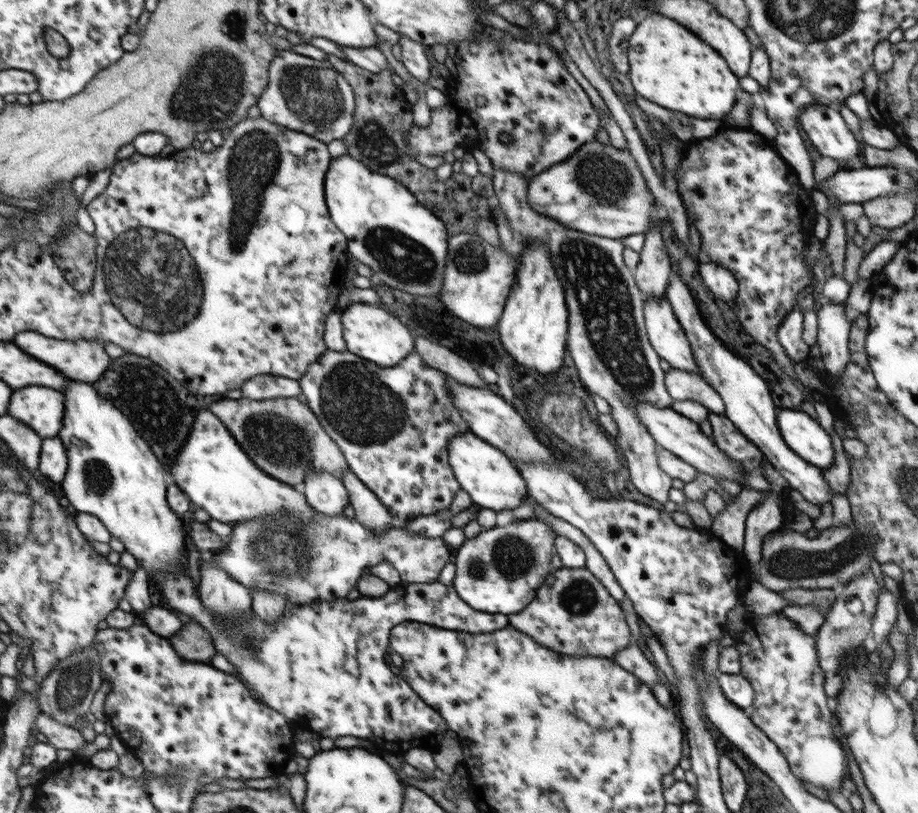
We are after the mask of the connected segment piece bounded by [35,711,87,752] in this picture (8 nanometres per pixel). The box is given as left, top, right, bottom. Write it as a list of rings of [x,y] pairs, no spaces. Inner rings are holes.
[[[42,711],[35,720],[35,726],[39,733],[47,737],[47,742],[56,749],[66,749],[75,752],[78,748],[84,748],[87,741],[85,738],[85,727],[66,726],[46,716]]]

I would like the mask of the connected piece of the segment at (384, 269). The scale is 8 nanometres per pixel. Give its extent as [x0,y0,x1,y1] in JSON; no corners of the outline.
[324,154,449,296]

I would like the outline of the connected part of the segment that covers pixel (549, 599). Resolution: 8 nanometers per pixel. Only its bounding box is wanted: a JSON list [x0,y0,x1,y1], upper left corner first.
[508,568,632,659]

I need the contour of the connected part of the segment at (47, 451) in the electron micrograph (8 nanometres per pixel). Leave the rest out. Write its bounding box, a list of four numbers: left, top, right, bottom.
[39,436,68,484]

